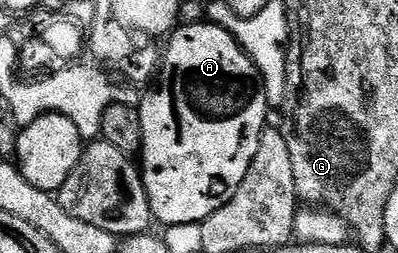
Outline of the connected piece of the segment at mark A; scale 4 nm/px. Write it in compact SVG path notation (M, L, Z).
M204 21L180 26L171 32L166 43L159 84L155 91L148 95L146 92L138 104L143 133L143 184L154 222L163 223L164 228L202 223L229 202L237 193L237 185L245 181L245 173L249 173L249 165L257 157L261 133L269 126L267 90L261 73L229 32Z

